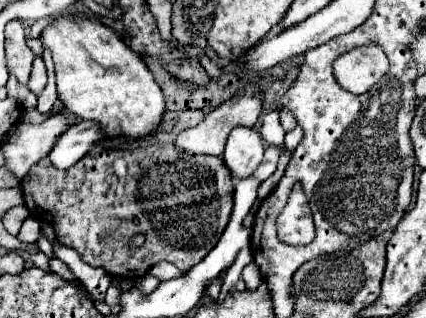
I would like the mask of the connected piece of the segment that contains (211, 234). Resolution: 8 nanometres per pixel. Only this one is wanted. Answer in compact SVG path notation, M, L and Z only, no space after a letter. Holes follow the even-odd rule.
M94 145L82 161L66 171L58 171L48 159L38 161L20 183L24 205L30 215L40 221L50 221L60 243L78 251L82 261L92 267L102 267L116 279L140 279L158 261L170 261L178 269L190 269L206 255L206 245L216 245L224 231L224 219L232 211L232 177L222 157L180 153L174 145L150 145L134 151L108 151ZM144 231L148 235L140 249L128 249L128 239Z

